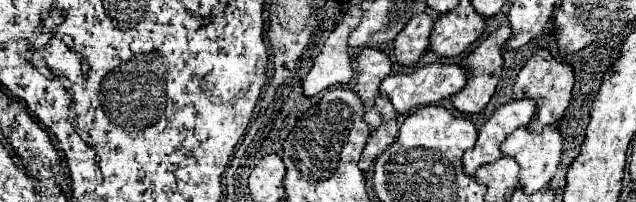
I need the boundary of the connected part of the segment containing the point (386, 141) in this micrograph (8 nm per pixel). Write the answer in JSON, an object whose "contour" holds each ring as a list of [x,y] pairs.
{"contour":[[[377,95],[375,99],[375,109],[381,113],[383,125],[379,129],[375,129],[371,133],[371,137],[367,139],[367,145],[361,153],[361,161],[359,161],[359,169],[367,171],[371,167],[371,163],[375,161],[375,157],[385,151],[397,137],[399,125],[397,125],[397,113],[393,113],[393,105],[389,103],[389,99],[385,99],[383,95]]]}

